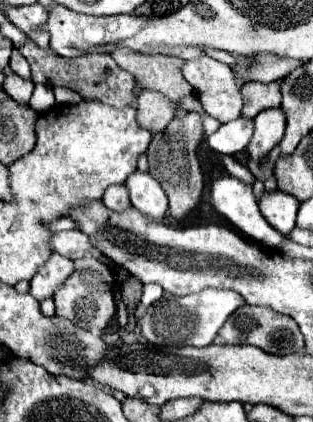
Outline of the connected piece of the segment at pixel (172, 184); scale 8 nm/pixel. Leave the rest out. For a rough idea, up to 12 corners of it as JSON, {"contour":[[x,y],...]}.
{"contour":[[187,112],[153,136],[151,176],[183,218],[201,200],[197,146],[203,114]]}

